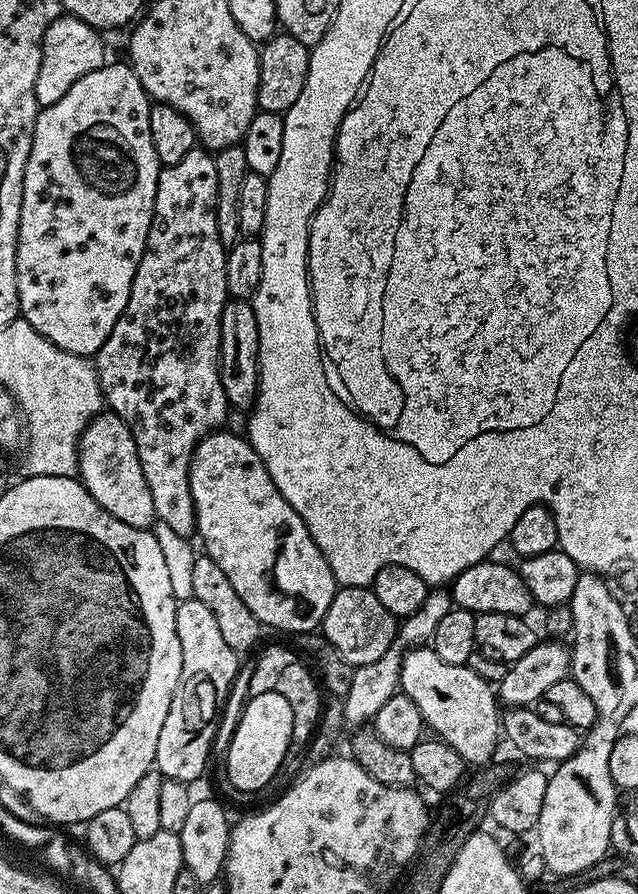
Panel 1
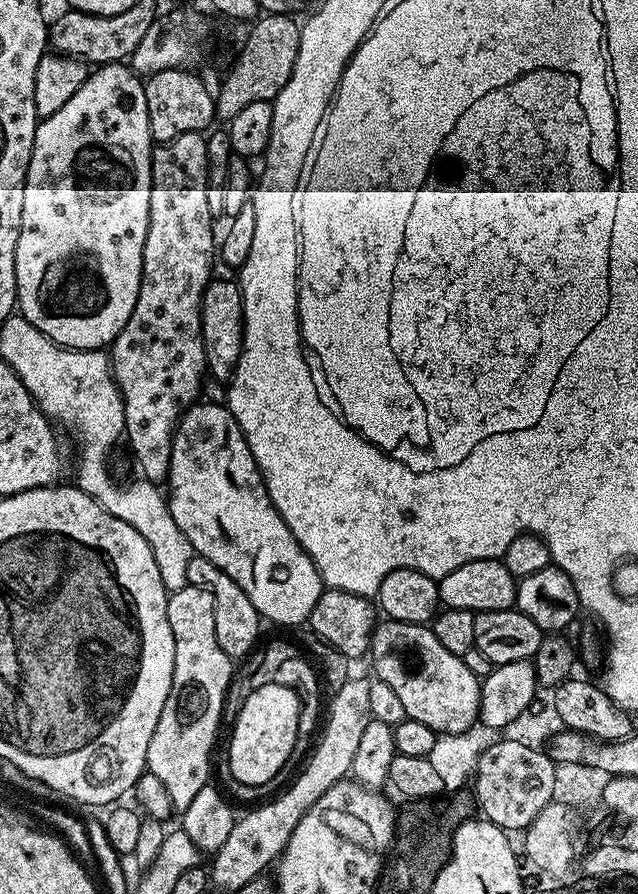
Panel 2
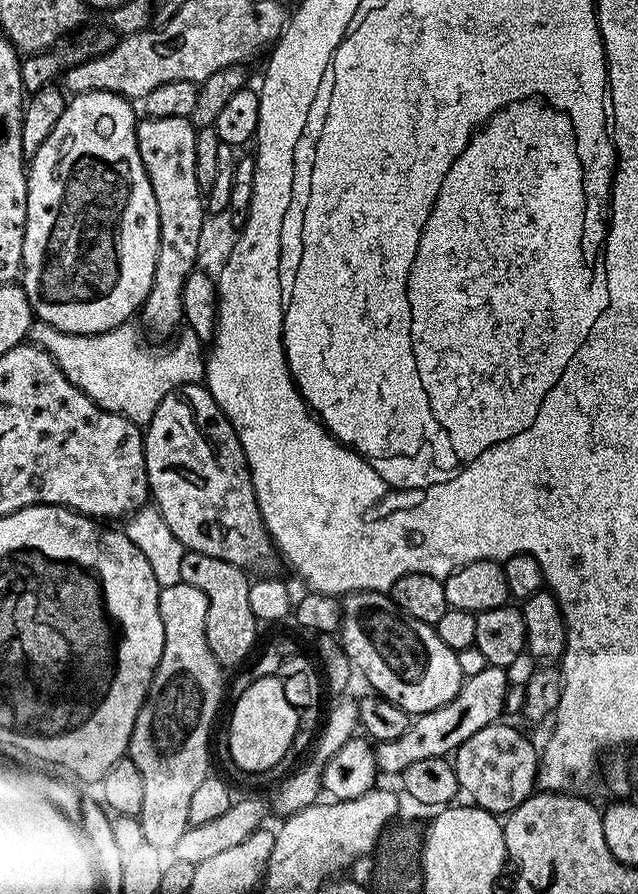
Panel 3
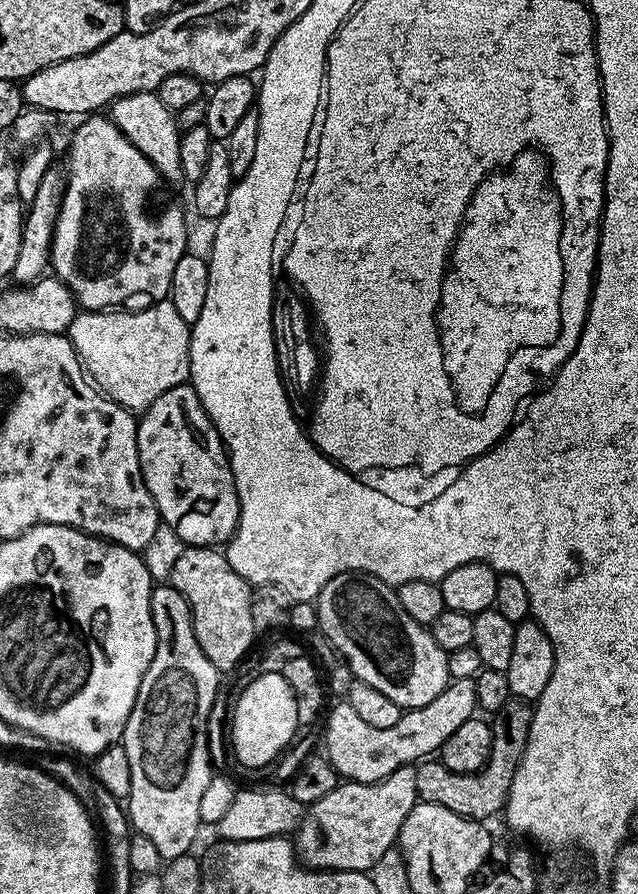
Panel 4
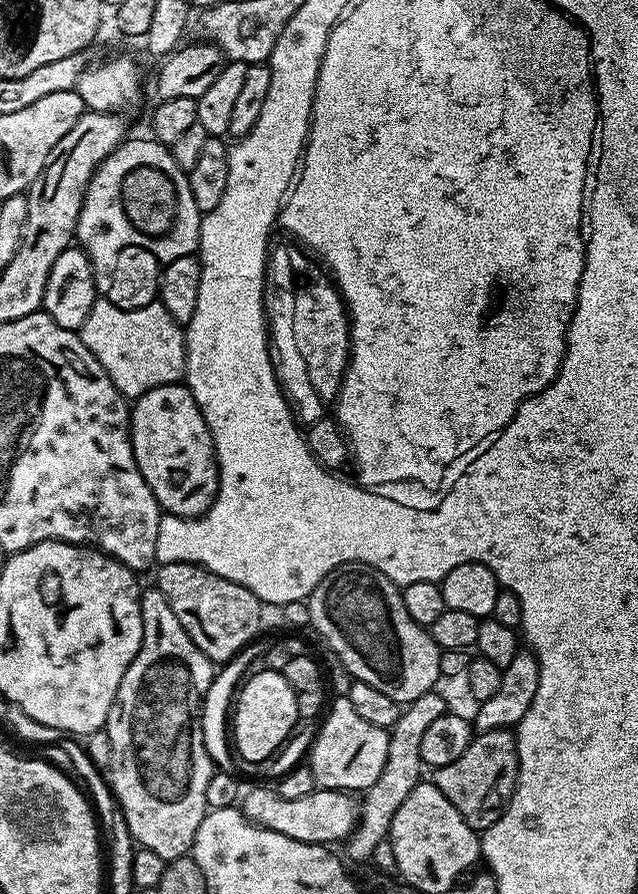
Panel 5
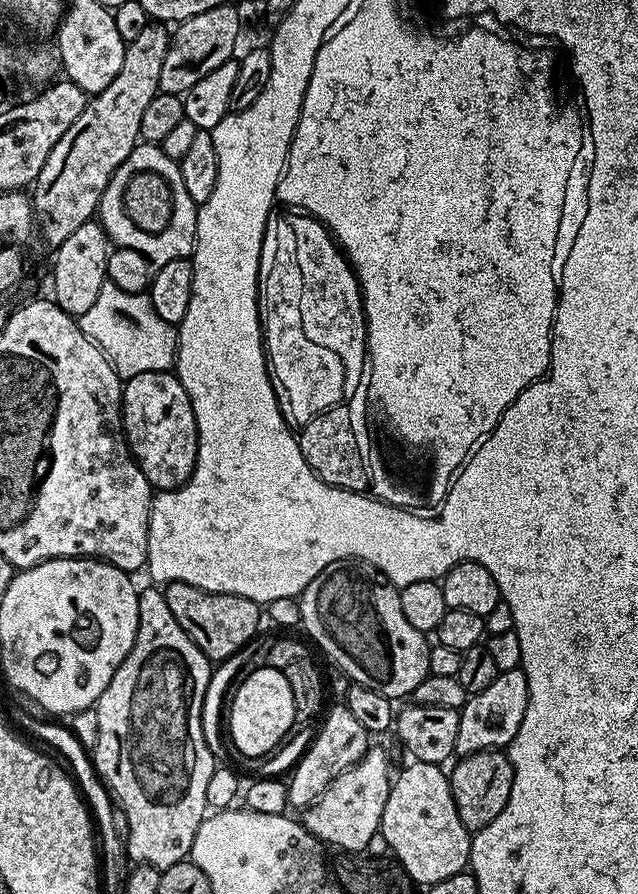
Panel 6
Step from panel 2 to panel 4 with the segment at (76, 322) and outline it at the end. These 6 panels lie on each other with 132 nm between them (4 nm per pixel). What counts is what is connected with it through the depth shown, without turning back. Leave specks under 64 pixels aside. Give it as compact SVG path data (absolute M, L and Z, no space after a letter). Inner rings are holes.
M92 114L81 119L72 136L72 165L66 168L66 183L62 188L60 206L56 214L56 225L52 235L52 254L50 268L56 279L61 280L76 297L77 305L81 309L90 312L102 312L124 306L131 296L149 296L149 301L165 299L170 290L170 278L174 278L174 266L178 266L178 258L182 258L189 251L188 248L188 224L184 221L184 212L171 200L164 196L165 181L160 172L155 168L142 153L136 149L118 130L118 126L111 118L104 114Z

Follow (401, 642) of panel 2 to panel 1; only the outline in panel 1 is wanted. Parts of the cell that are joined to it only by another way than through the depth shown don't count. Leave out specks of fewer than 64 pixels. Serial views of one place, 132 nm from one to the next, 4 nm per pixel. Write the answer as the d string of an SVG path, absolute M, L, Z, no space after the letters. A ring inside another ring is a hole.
M431 646L414 648L407 652L400 667L400 691L405 692L416 703L418 710L422 710L425 725L431 731L433 728L436 731L433 733L439 734L456 748L469 765L484 766L493 759L502 728L498 723L498 716L496 720L495 703L483 704L476 700L471 704L466 697L460 696L460 692L484 692L489 691L489 688L488 681L474 674L472 668L463 664L442 662L442 658L438 658Z

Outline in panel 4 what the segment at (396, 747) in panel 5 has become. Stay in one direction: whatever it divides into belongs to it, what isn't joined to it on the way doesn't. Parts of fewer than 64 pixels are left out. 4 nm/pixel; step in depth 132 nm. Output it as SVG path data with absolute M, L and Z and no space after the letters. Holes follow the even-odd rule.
M412 766L394 770L394 774L373 784L337 783L336 788L330 790L330 794L326 794L326 798L318 798L318 802L307 805L306 815L300 821L299 829L294 836L294 847L299 859L307 867L317 870L367 873L374 868L382 854L399 841L402 826L410 810L418 803L417 790L416 768Z

